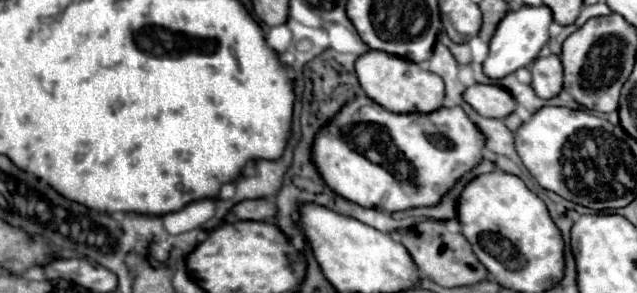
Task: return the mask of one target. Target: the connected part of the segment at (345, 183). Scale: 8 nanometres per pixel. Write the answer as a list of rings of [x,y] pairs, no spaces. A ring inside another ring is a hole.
[[[359,94],[345,102],[341,110],[317,130],[311,146],[311,162],[331,190],[359,206],[383,208],[389,212],[407,210],[415,206],[433,206],[441,196],[469,172],[483,154],[483,136],[477,126],[467,118],[461,106],[439,108],[429,114],[395,114]]]

